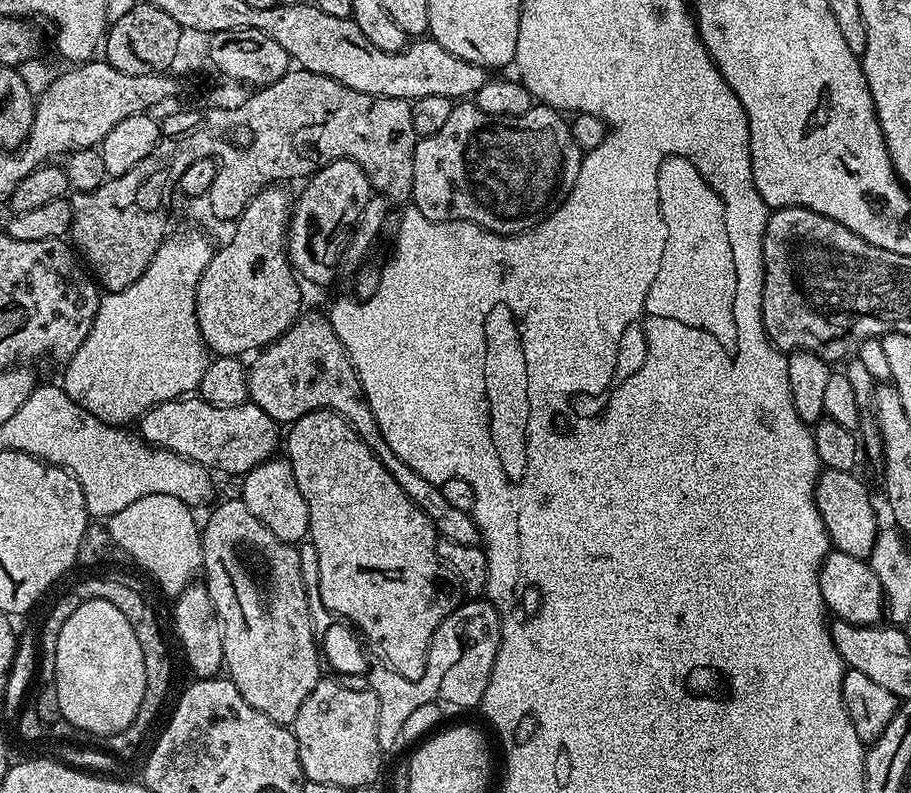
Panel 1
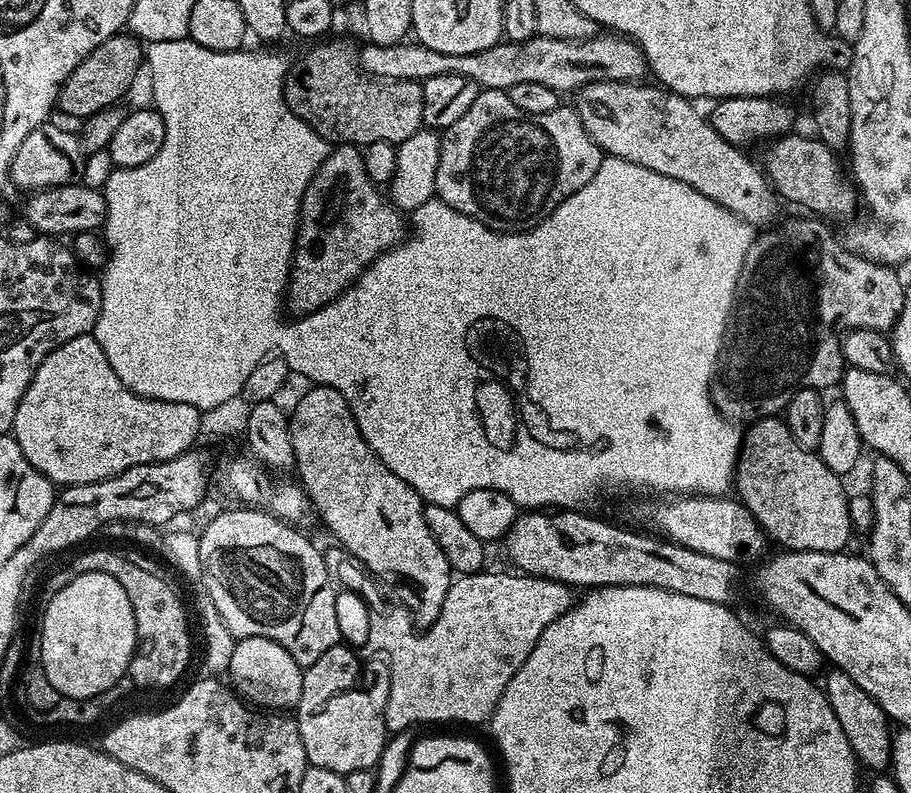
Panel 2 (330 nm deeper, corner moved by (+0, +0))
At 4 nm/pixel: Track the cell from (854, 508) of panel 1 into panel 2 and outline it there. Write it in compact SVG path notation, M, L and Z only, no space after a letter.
M776 416L763 417L751 425L749 432L745 431L742 436L742 447L739 457L736 461L736 475L734 477L734 492L740 503L746 506L746 510L750 510L750 514L754 514L754 518L760 523L760 529L764 531L765 537L769 541L777 540L779 547L784 550L793 552L843 552L849 547L848 539L854 536L854 529L850 520L850 513L847 510L848 496L843 492L842 482L834 470L830 470L830 466L826 466L826 462L822 462L822 458L816 452L806 450L802 446L798 446L798 442L794 442L794 438L790 434L790 430L784 425L783 419Z

